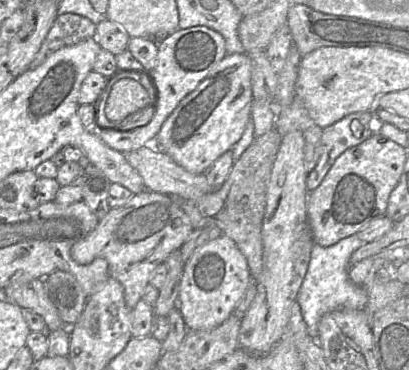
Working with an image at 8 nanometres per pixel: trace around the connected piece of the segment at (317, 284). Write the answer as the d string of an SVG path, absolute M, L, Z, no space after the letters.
M356 234L324 247L314 244L307 273L297 295L308 335L318 343L318 324L327 313L341 309L363 310L368 302L366 291L349 278L350 257L364 242Z

